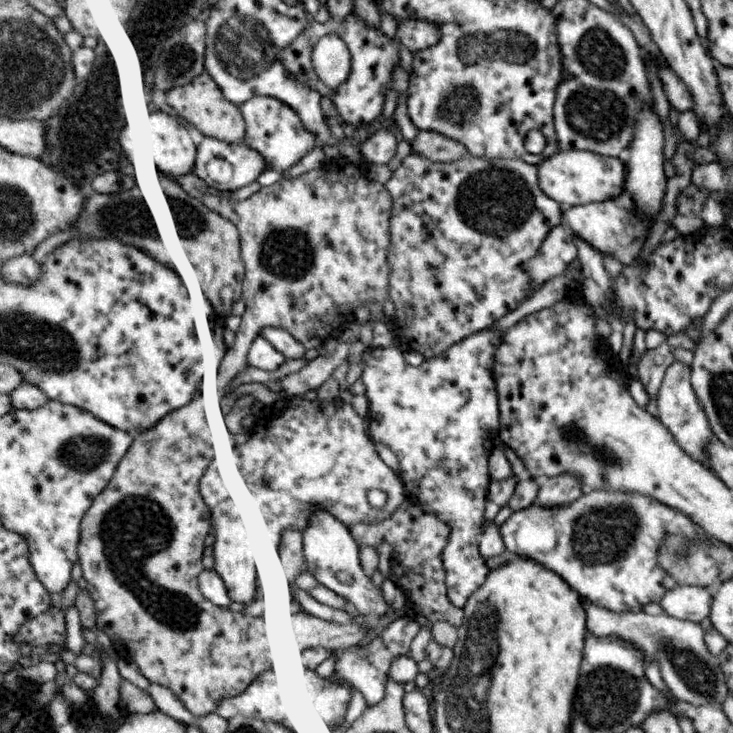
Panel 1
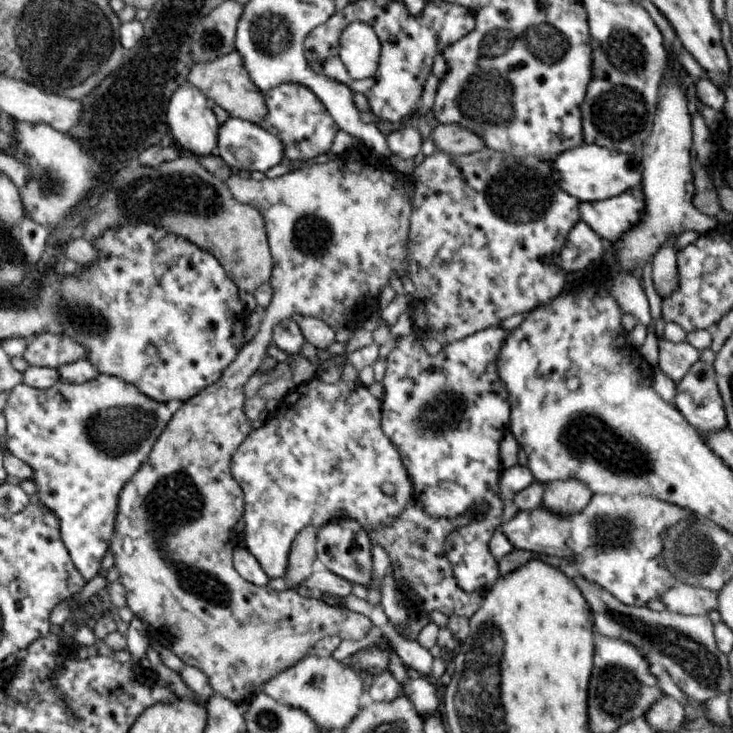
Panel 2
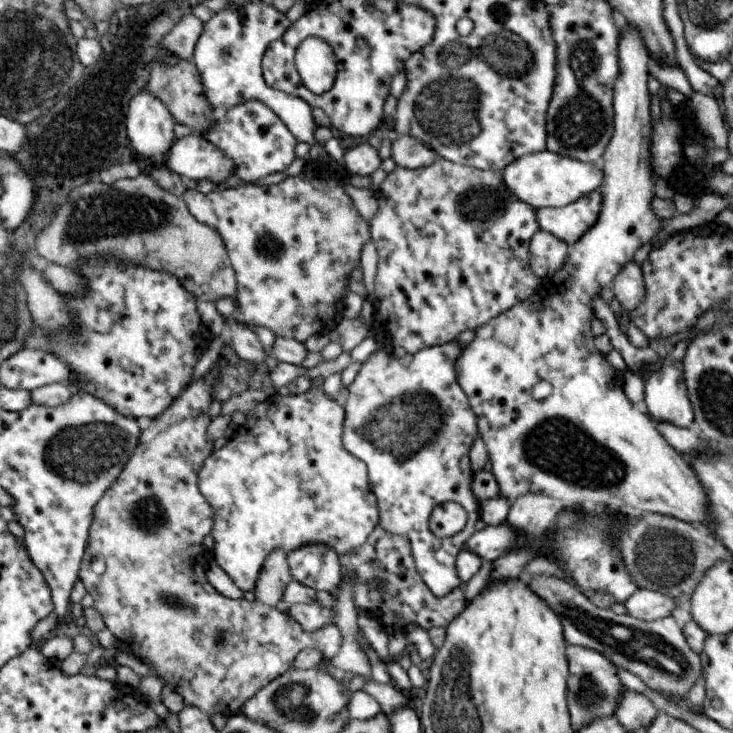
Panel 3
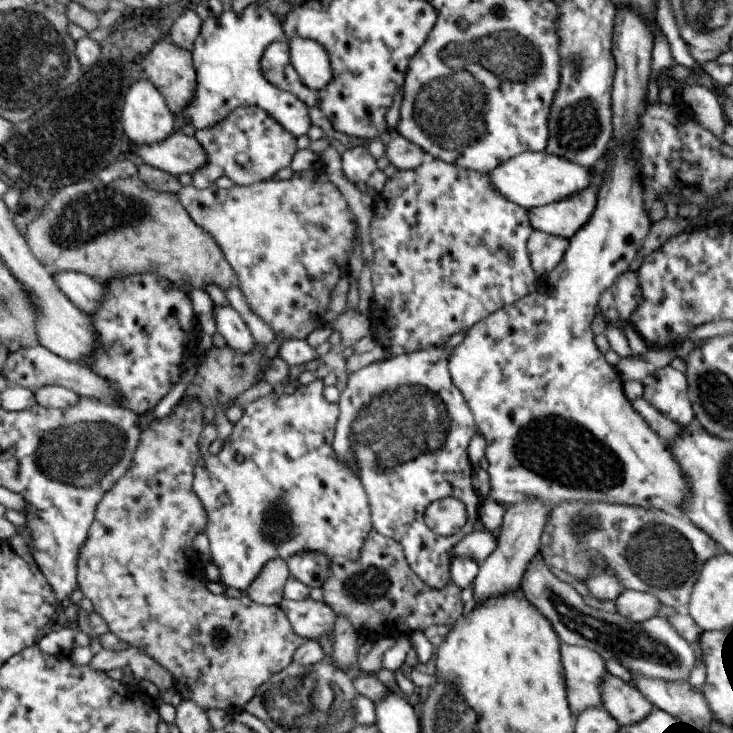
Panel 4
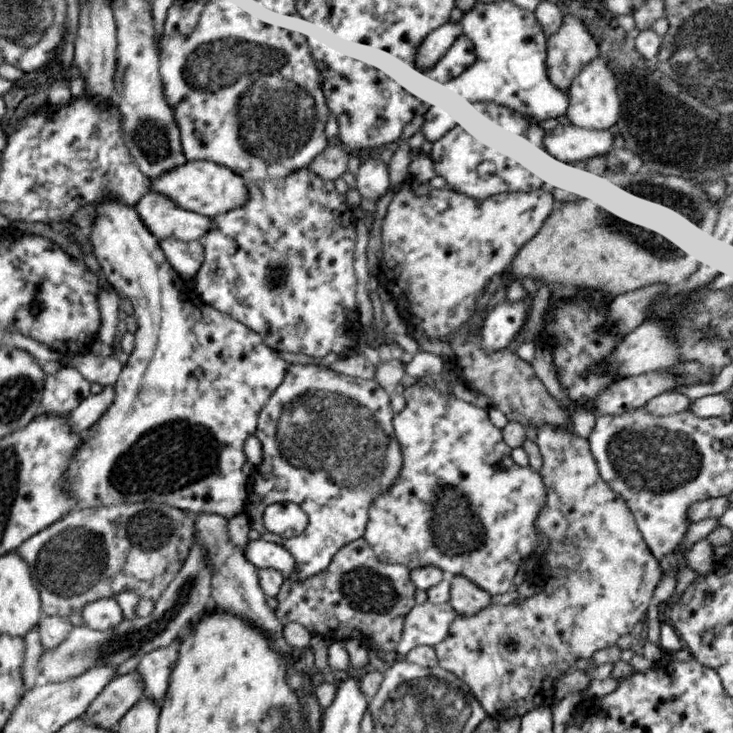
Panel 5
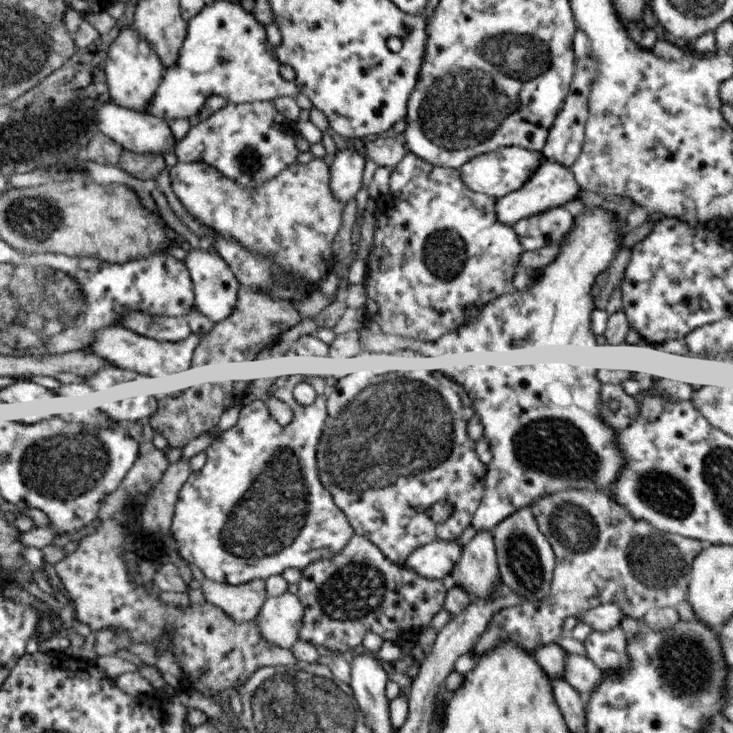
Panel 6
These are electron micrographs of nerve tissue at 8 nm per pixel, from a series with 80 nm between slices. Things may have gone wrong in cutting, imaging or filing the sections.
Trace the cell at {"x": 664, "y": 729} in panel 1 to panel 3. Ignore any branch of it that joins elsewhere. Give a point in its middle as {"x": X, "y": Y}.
{"x": 635, "y": 712}

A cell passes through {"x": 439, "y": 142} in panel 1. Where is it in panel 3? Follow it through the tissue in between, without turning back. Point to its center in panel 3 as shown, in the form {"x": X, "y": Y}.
{"x": 408, "y": 152}

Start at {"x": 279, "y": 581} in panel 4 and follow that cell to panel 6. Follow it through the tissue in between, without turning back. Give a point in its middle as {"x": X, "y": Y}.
{"x": 243, "y": 602}

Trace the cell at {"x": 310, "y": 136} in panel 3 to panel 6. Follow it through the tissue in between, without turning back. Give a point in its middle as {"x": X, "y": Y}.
{"x": 227, "y": 54}

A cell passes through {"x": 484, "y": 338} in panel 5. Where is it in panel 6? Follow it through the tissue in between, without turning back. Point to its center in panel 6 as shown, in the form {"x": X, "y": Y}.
{"x": 216, "y": 289}

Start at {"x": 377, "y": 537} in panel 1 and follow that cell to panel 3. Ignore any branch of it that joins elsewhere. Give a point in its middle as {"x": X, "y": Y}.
{"x": 387, "y": 583}

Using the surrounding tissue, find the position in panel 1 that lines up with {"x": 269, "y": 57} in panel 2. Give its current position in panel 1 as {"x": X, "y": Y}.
{"x": 238, "y": 71}

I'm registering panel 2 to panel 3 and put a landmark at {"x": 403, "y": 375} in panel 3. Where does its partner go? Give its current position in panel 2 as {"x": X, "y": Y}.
{"x": 434, "y": 363}

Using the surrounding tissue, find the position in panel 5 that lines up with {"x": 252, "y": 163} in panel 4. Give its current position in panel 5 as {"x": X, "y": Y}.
{"x": 475, "y": 173}

